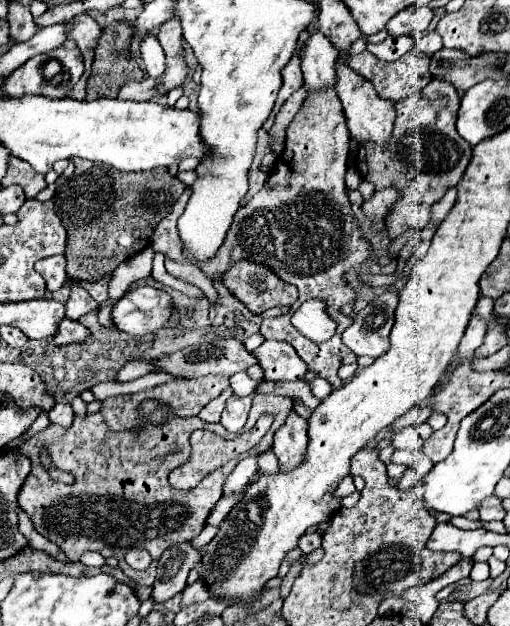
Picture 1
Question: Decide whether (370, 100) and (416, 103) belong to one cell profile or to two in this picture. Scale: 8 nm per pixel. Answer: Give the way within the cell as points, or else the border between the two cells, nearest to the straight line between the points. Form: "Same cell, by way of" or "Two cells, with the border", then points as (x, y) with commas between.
Two cells, with the border (358, 143), (373, 143), (376, 144), (376, 147), (381, 147), (385, 150), (388, 148), (397, 117), (396, 103)

